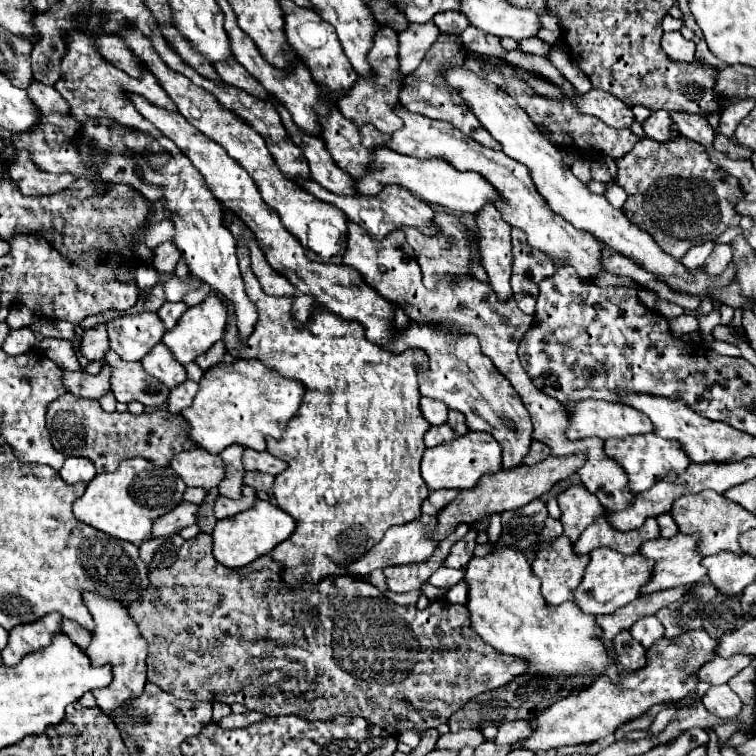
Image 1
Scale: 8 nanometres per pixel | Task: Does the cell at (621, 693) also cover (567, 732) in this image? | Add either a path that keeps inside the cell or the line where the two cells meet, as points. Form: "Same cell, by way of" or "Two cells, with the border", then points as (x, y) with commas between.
Same cell, by way of (591, 711)

